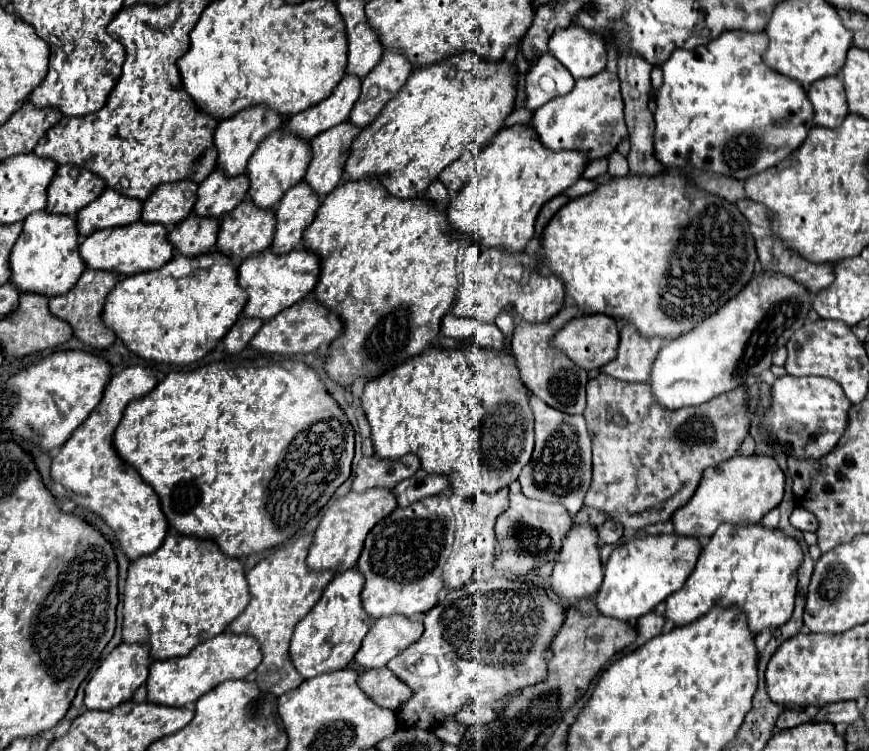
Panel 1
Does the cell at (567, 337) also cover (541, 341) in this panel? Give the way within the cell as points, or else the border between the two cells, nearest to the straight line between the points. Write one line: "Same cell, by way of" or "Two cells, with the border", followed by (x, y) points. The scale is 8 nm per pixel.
Two cells, with the border (580, 314), (580, 316), (571, 319), (553, 337), (552, 346), (564, 351), (564, 354), (567, 354), (571, 361), (579, 364), (579, 367), (589, 372)

